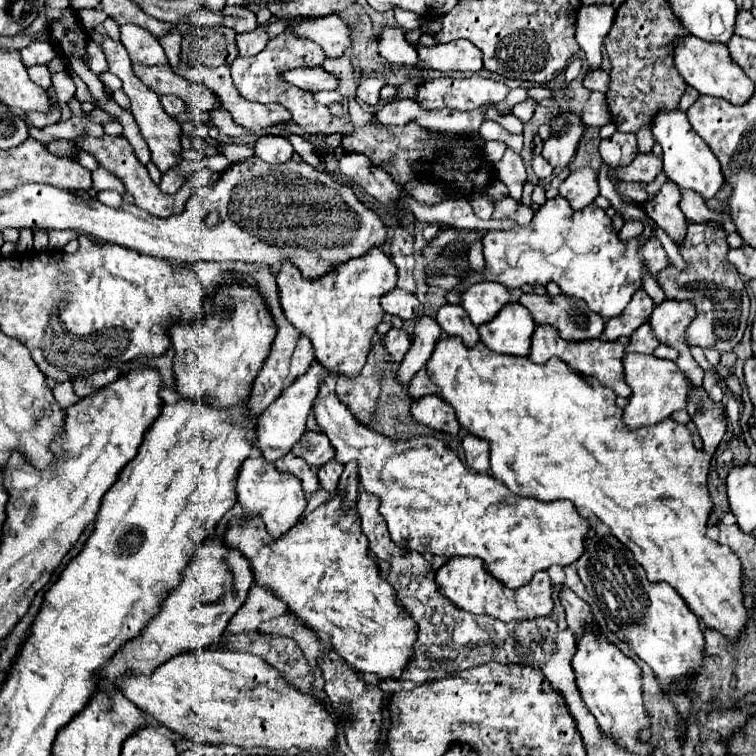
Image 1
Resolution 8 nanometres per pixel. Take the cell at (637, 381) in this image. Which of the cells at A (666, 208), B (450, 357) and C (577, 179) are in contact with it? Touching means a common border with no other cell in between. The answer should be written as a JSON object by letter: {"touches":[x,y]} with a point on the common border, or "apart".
{"A":"apart","B":{"touches":[640,426]},"C":"apart"}

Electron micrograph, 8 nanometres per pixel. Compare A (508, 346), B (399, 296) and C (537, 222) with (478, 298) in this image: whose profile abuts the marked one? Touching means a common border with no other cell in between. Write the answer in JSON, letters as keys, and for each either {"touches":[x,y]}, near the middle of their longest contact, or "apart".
{"A":{"touches":[493,318]},"B":"apart","C":{"touches":[483,281]}}

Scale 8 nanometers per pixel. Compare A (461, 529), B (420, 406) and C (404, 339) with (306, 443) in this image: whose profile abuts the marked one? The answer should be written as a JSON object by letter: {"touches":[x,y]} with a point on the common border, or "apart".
{"A":{"touches":[329,442]},"B":"apart","C":"apart"}

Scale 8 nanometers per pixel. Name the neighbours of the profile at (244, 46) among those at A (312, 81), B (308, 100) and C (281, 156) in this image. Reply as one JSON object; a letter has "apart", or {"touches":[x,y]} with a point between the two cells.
{"A":"apart","B":{"touches":[257,53]},"C":"apart"}

